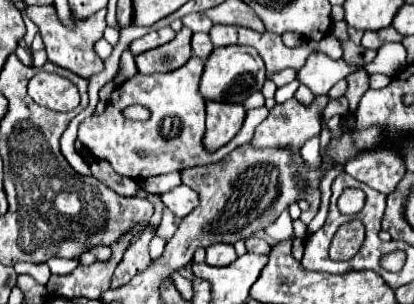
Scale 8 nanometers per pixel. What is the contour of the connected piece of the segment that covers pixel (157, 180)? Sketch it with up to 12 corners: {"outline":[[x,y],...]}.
{"outline":[[180,173],[152,176],[140,182],[150,194],[164,194],[180,184]]}

